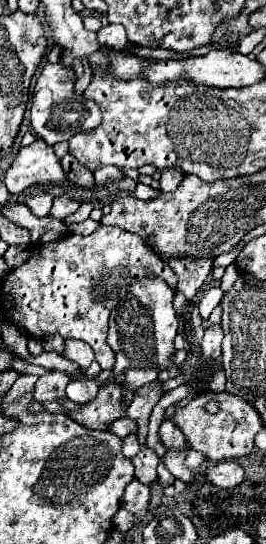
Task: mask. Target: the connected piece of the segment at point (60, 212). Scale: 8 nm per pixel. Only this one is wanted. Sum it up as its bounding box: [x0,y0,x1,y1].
[49,196,79,220]

